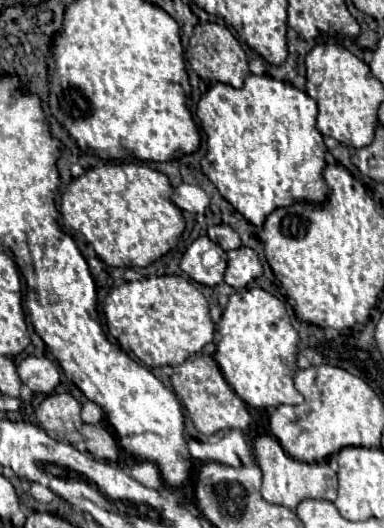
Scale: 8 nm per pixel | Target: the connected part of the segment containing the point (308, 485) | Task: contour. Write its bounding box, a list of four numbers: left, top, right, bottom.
[254,436,338,510]

